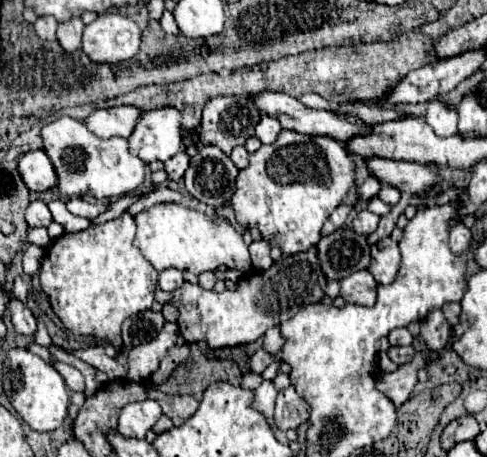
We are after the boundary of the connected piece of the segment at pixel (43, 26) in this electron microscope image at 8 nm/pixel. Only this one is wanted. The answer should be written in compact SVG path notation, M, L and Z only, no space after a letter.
M38 17L38 21L34 23L34 31L40 39L56 39L56 29L58 21L54 17Z

